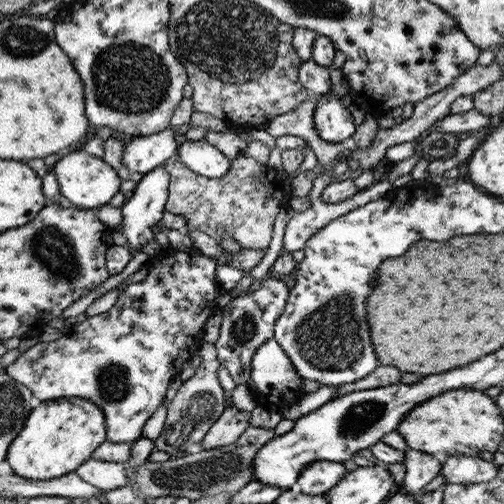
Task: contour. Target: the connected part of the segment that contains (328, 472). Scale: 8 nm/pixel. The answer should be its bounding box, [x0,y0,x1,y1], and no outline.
[296,460,347,495]

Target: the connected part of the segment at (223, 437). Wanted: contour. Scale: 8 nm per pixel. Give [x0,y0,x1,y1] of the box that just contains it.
[202,404,250,450]

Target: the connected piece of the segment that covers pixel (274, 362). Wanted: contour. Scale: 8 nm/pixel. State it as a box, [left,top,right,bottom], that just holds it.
[249,337,305,410]

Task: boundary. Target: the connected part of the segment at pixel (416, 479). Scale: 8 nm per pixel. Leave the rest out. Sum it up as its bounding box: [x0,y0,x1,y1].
[400,448,442,496]

